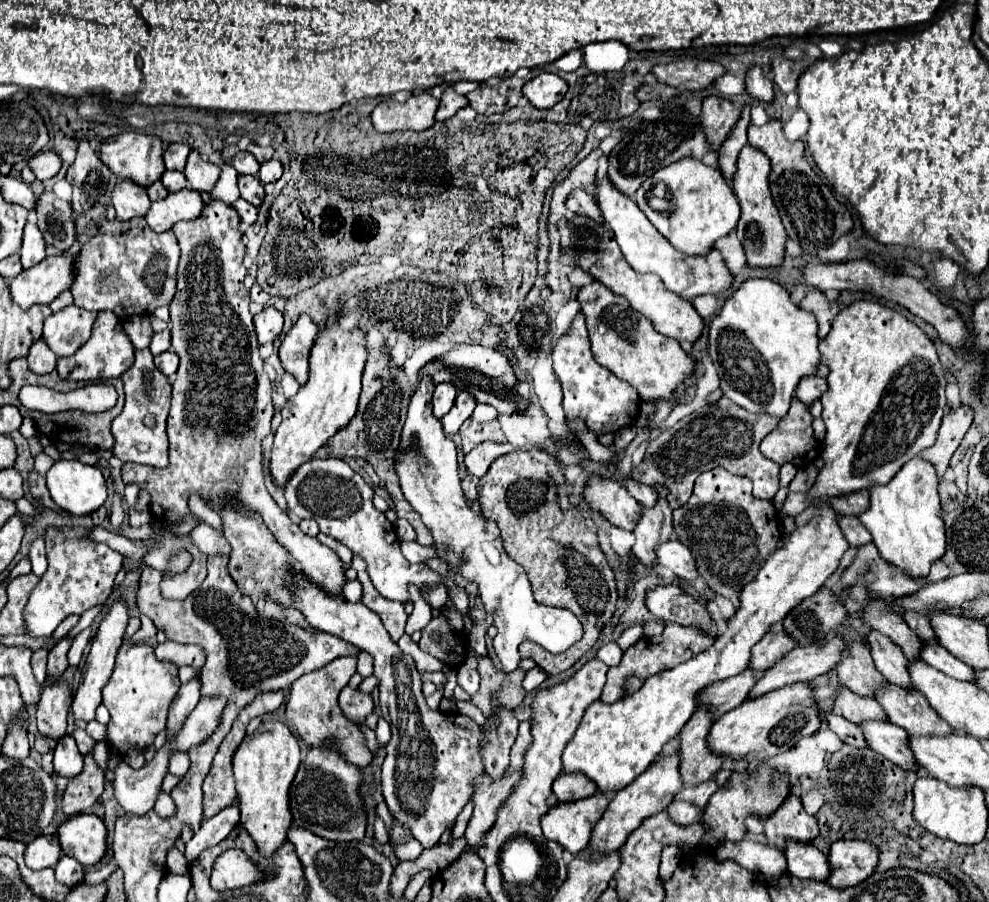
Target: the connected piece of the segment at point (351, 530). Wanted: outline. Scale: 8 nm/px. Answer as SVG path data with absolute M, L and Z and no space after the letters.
M316 458L306 462L304 468L294 472L290 484L284 488L284 494L292 514L298 520L314 518L320 526L320 532L340 540L354 554L360 554L366 560L370 580L384 598L408 604L412 602L408 594L410 584L422 590L434 588L444 580L426 564L412 564L402 556L394 524L390 524L386 516L372 506L374 490L342 458Z

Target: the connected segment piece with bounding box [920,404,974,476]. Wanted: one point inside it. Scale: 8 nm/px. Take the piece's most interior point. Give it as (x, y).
(955, 424)

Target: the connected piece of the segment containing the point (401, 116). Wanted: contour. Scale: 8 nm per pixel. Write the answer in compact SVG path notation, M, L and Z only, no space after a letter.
M428 92L412 94L406 102L384 100L372 110L372 124L378 132L396 132L396 130L426 130L436 120L436 108L440 100Z

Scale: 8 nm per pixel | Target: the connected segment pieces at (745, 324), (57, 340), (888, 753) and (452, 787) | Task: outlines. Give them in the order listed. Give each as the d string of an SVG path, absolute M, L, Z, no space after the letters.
M748 278L738 290L732 292L730 298L726 298L720 312L712 316L708 332L708 354L718 370L724 396L748 412L766 412L782 418L788 412L790 398L794 396L798 380L806 374L816 374L816 364L820 362L818 342L818 322L814 314L796 306L784 286L768 278Z
M66 306L46 320L42 338L56 356L70 356L88 342L96 316L98 312Z
M864 720L860 722L860 728L870 748L880 752L888 760L894 760L894 764L900 764L900 768L918 770L914 760L910 760L910 750L906 748L906 744L902 744L902 740L906 740L908 736L904 728L898 728L888 720Z
M304 576L296 578L296 586L298 586L296 606L314 628L334 634L374 656L374 676L378 678L380 708L384 708L384 714L392 728L392 738L386 744L386 758L382 764L382 794L392 816L398 818L402 824L406 824L410 828L410 834L418 842L422 842L424 848L432 848L444 830L454 828L458 814L468 804L470 780L478 776L478 772L484 772L482 758L478 756L478 724L470 716L444 714L438 710L430 710L426 706L426 698L422 694L422 682L412 656L404 654L398 648L398 644L390 640L390 634L386 632L386 628L382 628L378 614L374 614L364 604L352 604L352 602L342 602L338 598L328 598L318 586L314 586Z

